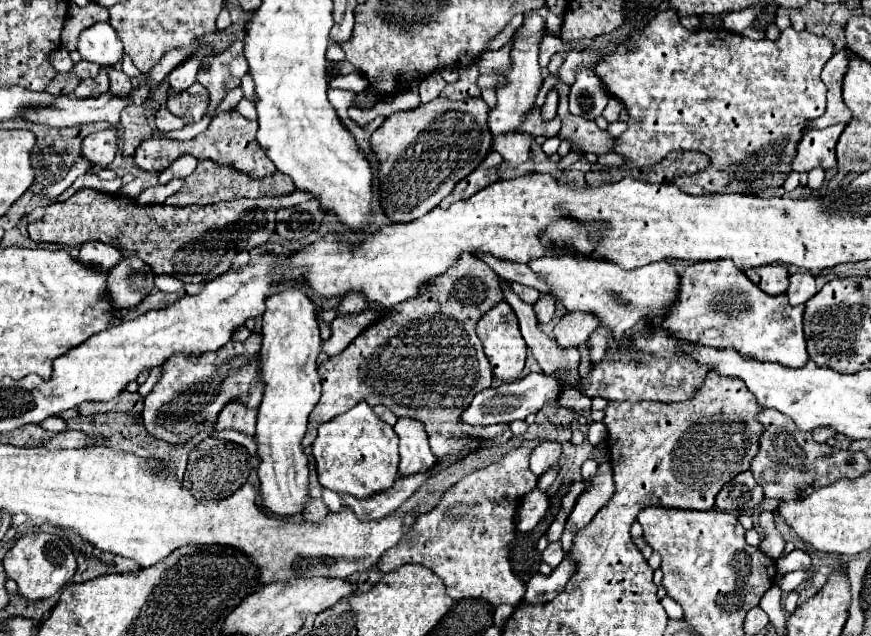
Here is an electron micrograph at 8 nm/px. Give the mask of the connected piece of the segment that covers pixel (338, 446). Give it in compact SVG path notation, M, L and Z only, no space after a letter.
M360 401L352 411L318 427L318 437L312 443L312 457L322 487L358 499L370 497L376 491L388 489L398 477L398 435L366 401Z

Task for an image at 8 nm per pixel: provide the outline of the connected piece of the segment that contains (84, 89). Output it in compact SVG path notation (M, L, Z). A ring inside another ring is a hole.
M100 67L100 73L92 79L82 79L74 91L74 97L98 97L108 91L108 67Z

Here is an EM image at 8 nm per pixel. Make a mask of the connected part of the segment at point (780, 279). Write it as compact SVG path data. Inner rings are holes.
M778 263L746 269L746 277L768 295L780 295L788 287L788 271L784 265L778 265Z

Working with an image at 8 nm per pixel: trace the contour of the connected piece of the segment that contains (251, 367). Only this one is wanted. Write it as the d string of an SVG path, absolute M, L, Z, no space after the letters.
M252 333L244 343L234 343L234 341L226 343L226 347L222 347L222 351L210 351L206 355L192 355L190 359L186 359L186 355L174 355L174 359L168 359L162 367L164 371L162 371L160 381L154 385L154 389L144 399L142 423L146 425L148 433L152 437L164 439L168 443L184 443L190 439L190 425L212 427L216 423L216 417L222 411L222 407L232 399L242 401L248 409L258 409L260 401L262 401L262 391L264 391L262 379L258 377L260 345L262 345L260 333Z

